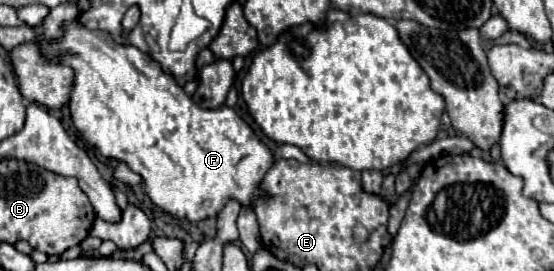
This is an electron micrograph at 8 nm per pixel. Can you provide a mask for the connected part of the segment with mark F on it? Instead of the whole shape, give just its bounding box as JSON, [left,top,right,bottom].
[41,21,273,221]

